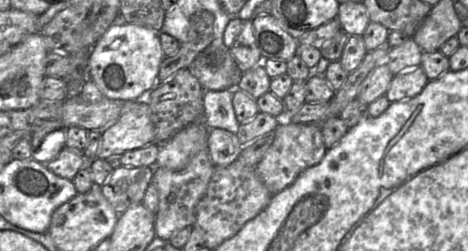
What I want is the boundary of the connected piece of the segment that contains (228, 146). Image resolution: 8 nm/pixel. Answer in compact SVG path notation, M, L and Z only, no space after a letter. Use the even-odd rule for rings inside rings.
M221 128L210 129L207 150L214 166L223 167L232 164L239 157L242 148L235 133Z

